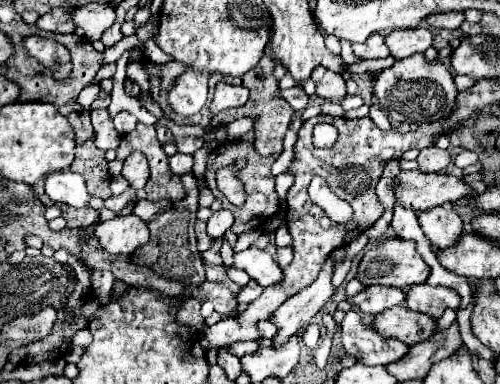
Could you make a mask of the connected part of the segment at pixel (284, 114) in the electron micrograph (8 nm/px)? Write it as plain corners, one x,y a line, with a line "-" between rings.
262,56
262,60
250,72
246,72
242,78
230,80
232,84
240,84
240,86
246,86
250,90
250,102
246,102
242,108
226,110
226,114
216,114
216,116
208,118
206,130
214,130
218,126
226,126
226,124
230,124
236,118
246,116
246,118
254,120
254,146
256,146
256,152
262,154
262,156
280,154
282,152
282,140
284,140
284,134
286,134
289,128
294,110
280,96
278,80
272,76
272,68
274,68
274,60
270,56

